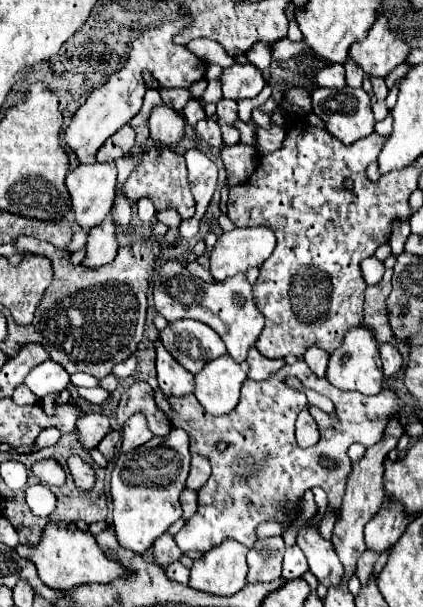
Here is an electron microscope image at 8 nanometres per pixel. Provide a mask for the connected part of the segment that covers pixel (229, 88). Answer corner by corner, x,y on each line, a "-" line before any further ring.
233,63
231,67
225,67
223,73
219,75
223,97
241,101
241,99
251,99
261,93
265,87
265,79
259,69
255,69
251,63

